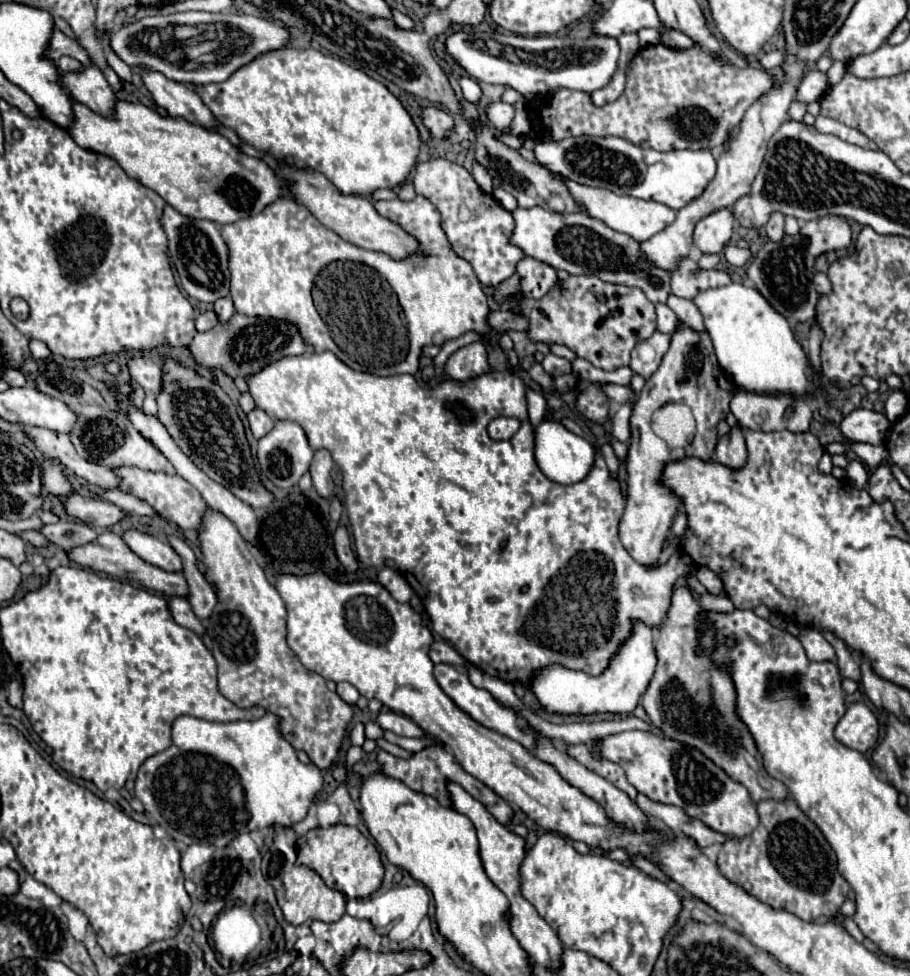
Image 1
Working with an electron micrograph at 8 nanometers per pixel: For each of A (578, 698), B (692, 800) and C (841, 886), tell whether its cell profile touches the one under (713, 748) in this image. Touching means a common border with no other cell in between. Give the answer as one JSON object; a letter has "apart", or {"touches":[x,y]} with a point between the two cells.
{"A":{"touches":[655,664]},"B":{"touches":[713,763]},"C":{"touches":[773,799]}}

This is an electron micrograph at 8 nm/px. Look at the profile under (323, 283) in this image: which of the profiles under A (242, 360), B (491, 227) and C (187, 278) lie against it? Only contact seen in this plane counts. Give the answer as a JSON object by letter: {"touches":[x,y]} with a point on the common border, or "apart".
{"A":{"touches":[279,319]},"B":{"touches":[449,240]},"C":{"touches":[227,258]}}

